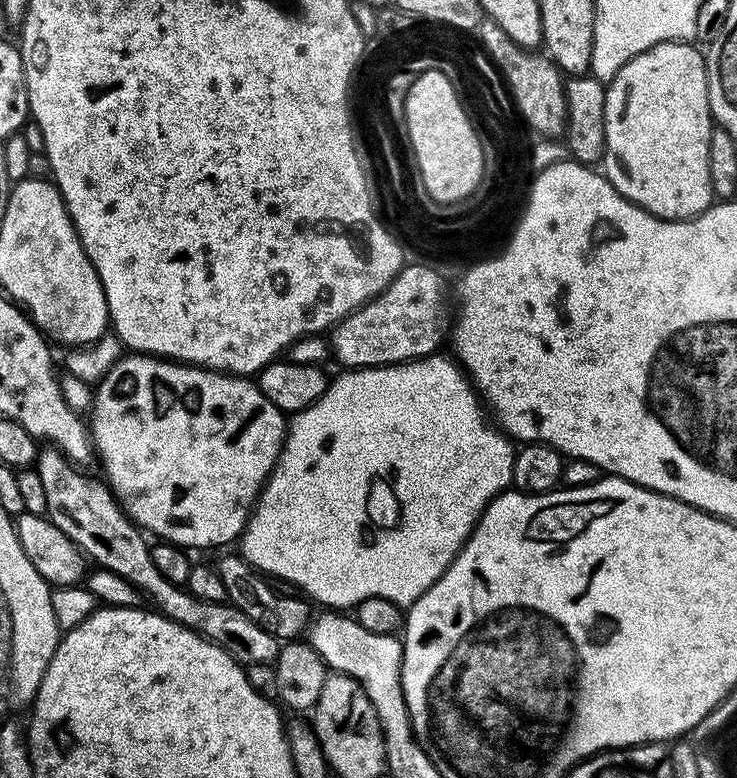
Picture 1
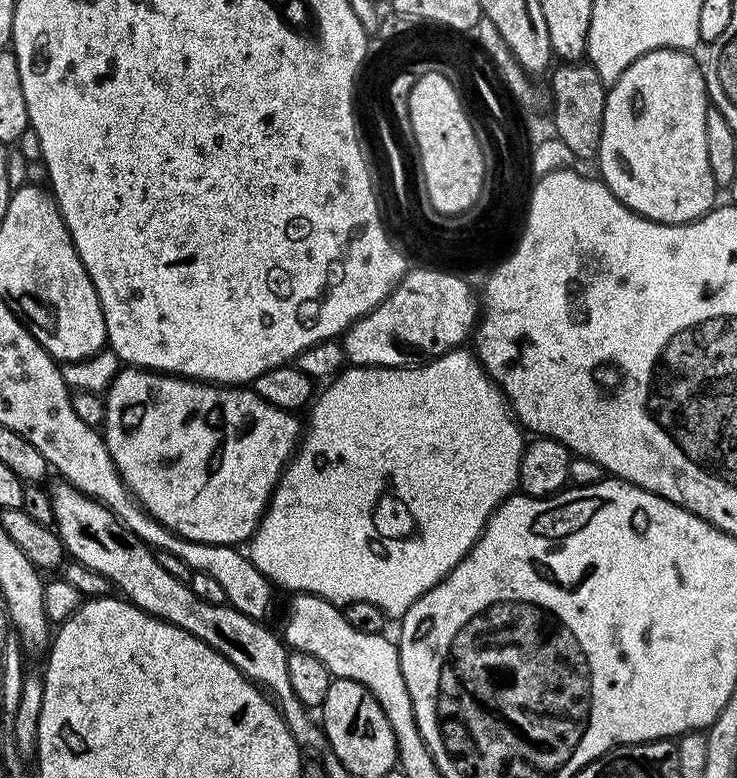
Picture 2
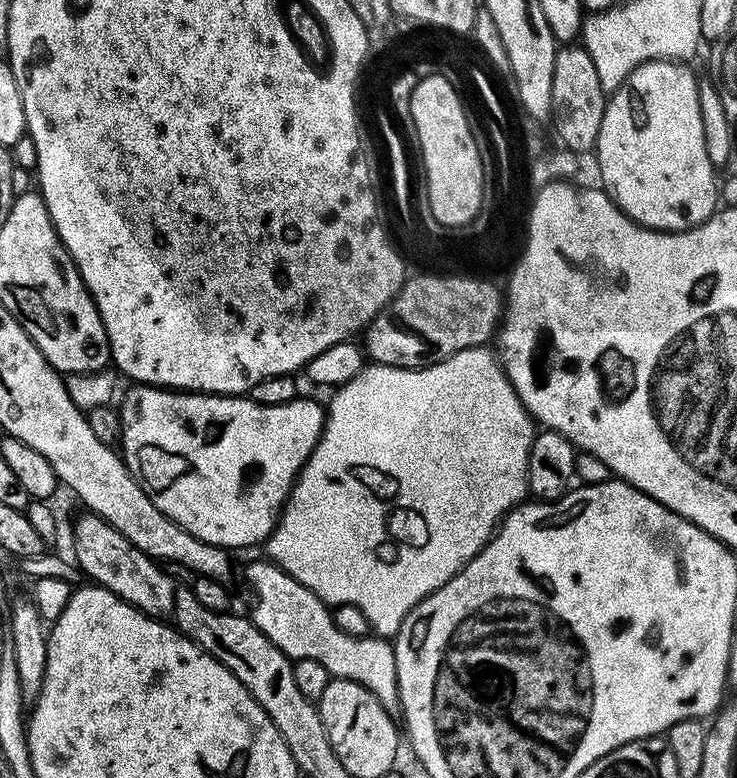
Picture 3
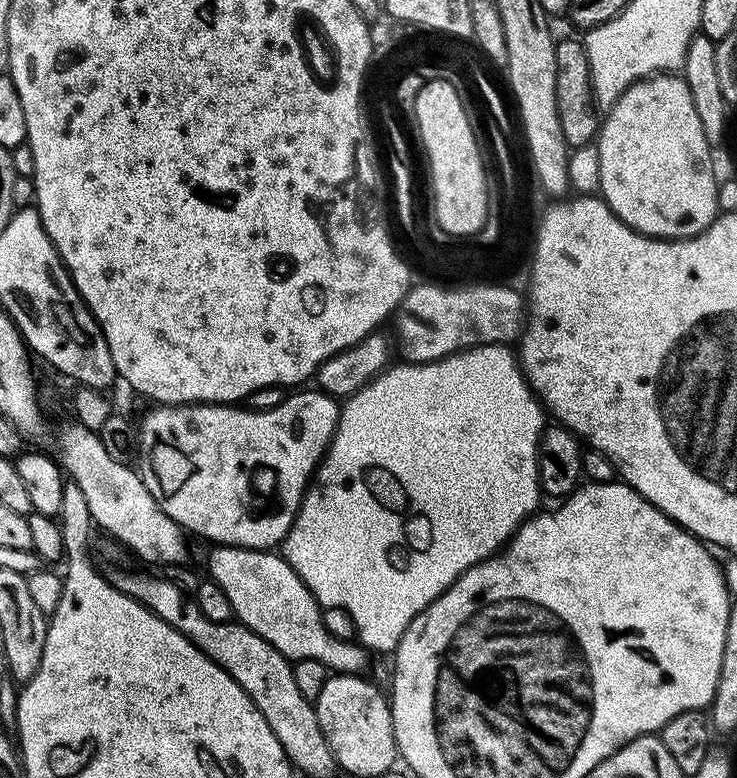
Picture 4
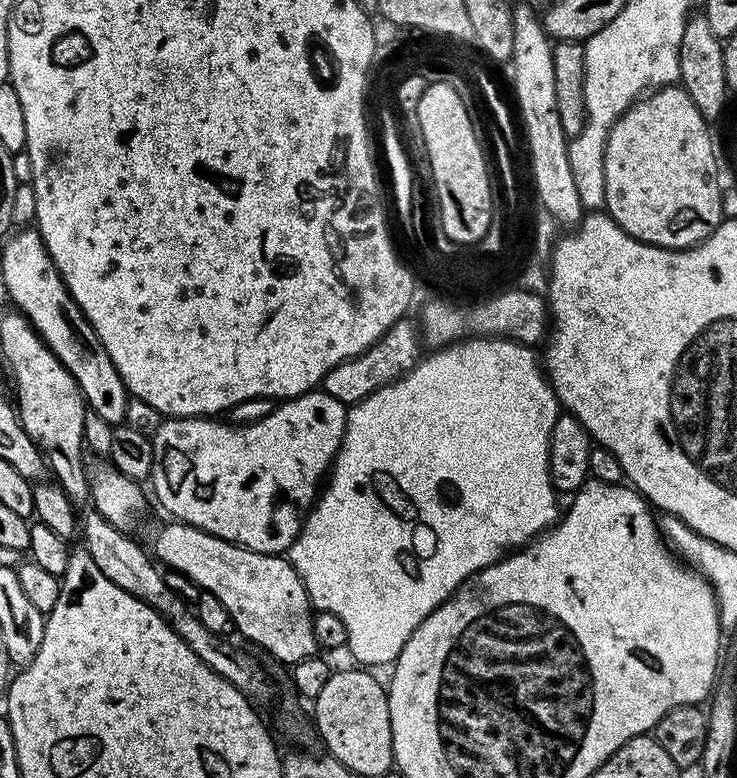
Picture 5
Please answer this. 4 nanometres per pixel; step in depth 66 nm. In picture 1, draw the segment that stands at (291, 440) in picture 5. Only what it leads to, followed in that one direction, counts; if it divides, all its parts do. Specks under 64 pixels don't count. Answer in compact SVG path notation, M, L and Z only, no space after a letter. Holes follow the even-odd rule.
M124 354L110 366L108 372L95 385L91 416L90 435L98 464L100 460L101 466L104 467L103 475L106 477L106 483L111 488L113 496L120 501L120 507L123 508L129 520L145 533L153 532L161 541L179 544L185 550L220 548L231 540L232 543L239 541L240 535L248 524L252 507L256 505L256 499L260 497L264 483L268 481L268 476L278 462L286 431L285 413L280 412L278 406L274 406L274 402L266 398L266 394L262 394L259 383L227 372L214 372L210 368L198 368L191 364L181 364L143 354Z

